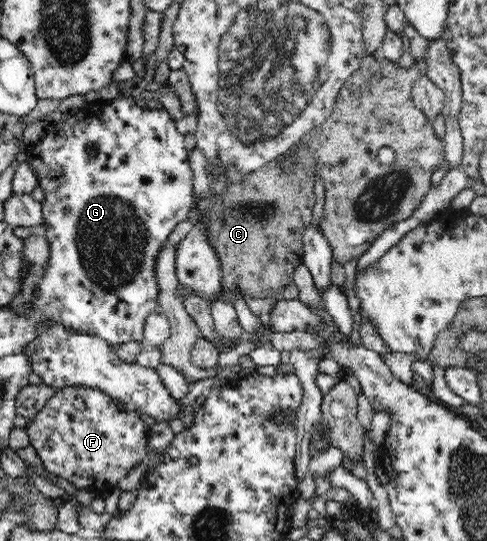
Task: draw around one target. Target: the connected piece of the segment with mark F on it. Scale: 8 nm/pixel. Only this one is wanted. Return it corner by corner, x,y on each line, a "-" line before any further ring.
70,386
58,388
44,407
36,415
27,419
25,432
29,435
29,445
36,449
50,483
52,483
50,479
56,477
58,481
72,483
76,489
84,489
104,497
120,479
128,475
132,467
140,464
149,450
149,428
140,418
138,410
126,404
124,410
123,404
98,390

